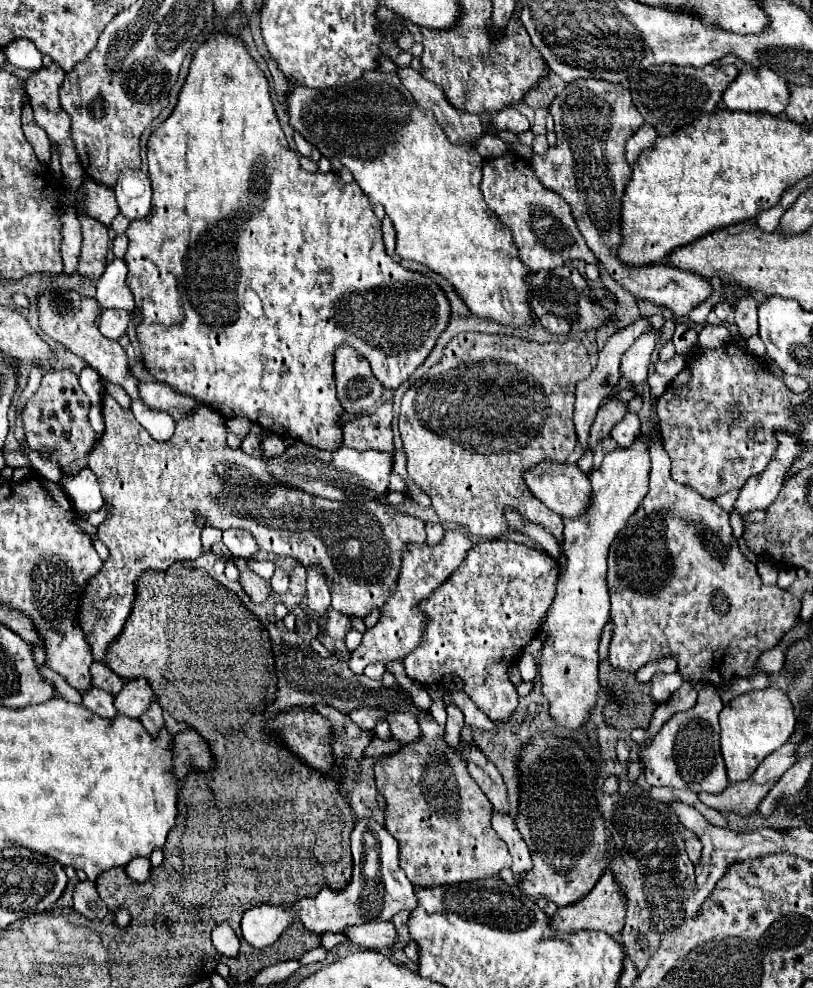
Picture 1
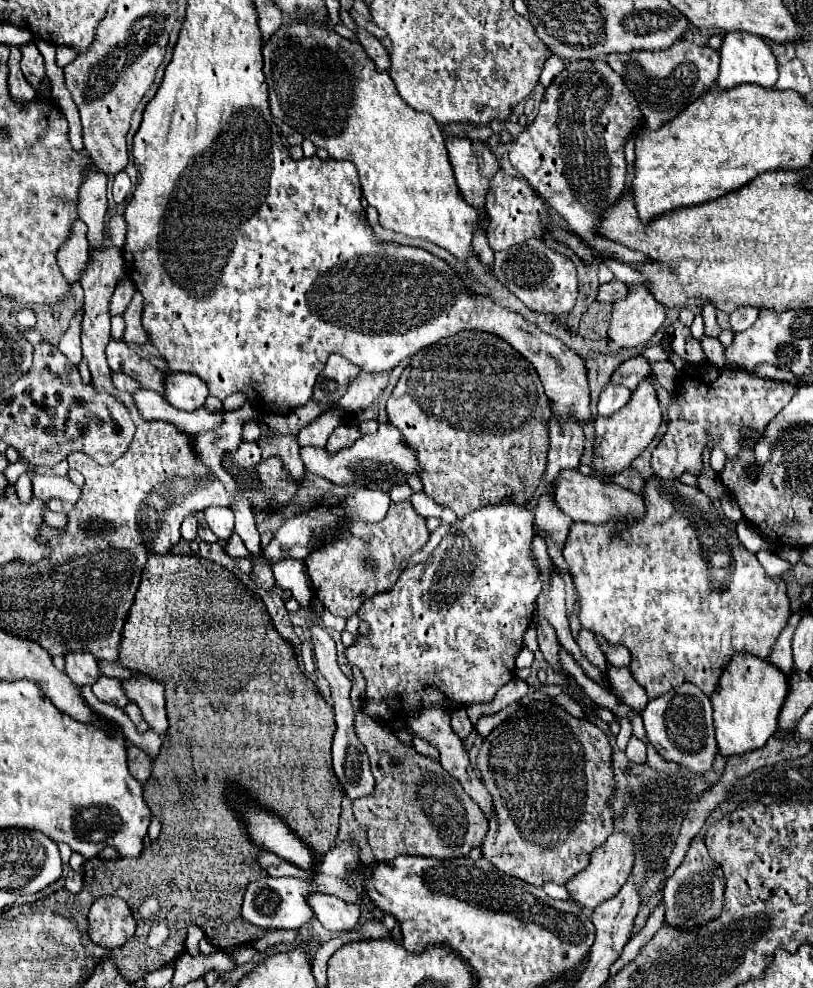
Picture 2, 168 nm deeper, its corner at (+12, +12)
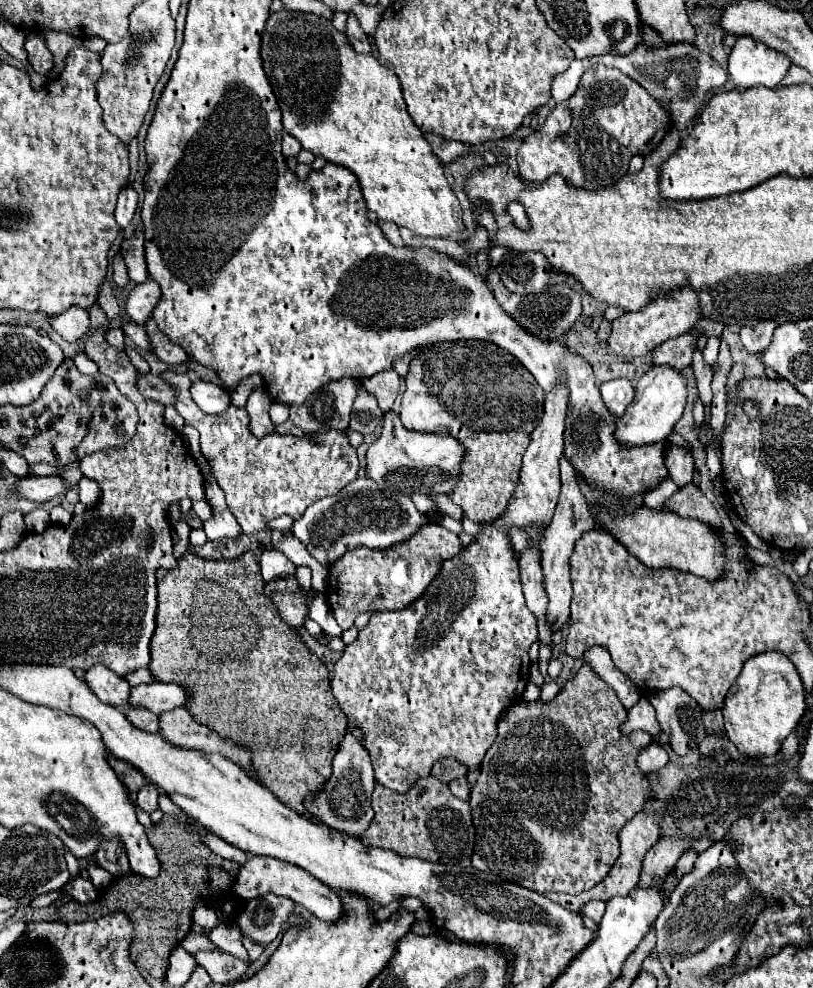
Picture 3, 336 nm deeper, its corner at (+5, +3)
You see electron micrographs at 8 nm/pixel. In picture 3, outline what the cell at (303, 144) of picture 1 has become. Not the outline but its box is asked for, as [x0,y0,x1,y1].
[283,133,303,157]

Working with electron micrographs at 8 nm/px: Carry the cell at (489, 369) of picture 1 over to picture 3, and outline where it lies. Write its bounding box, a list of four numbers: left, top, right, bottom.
[401,341,545,523]

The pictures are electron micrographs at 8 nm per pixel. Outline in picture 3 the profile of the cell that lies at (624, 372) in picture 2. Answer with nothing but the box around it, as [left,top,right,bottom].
[653,331,699,369]

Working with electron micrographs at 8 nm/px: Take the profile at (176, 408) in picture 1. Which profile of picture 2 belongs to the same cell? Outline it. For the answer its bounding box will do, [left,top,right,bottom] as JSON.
[166,374,208,410]

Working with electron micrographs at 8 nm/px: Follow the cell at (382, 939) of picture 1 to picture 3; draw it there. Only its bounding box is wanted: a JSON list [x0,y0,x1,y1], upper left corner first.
[233,857,345,923]

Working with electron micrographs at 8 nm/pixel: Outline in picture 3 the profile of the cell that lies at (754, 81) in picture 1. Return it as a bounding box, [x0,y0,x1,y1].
[729,37,791,89]

